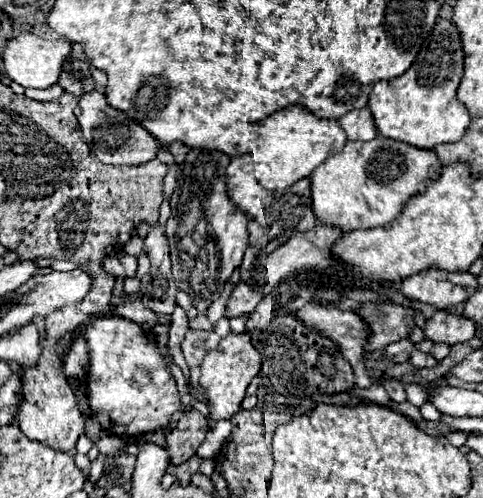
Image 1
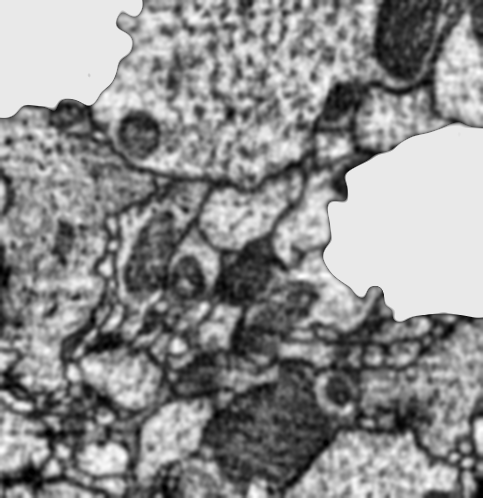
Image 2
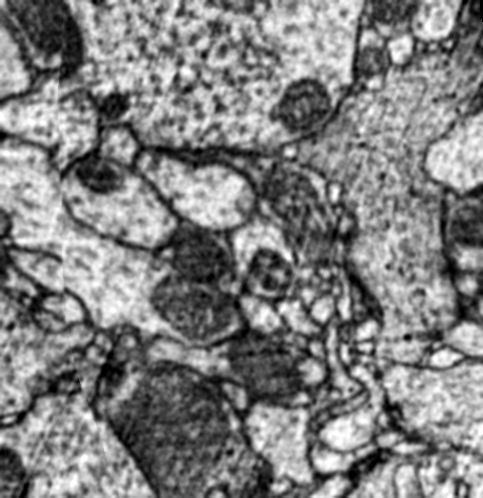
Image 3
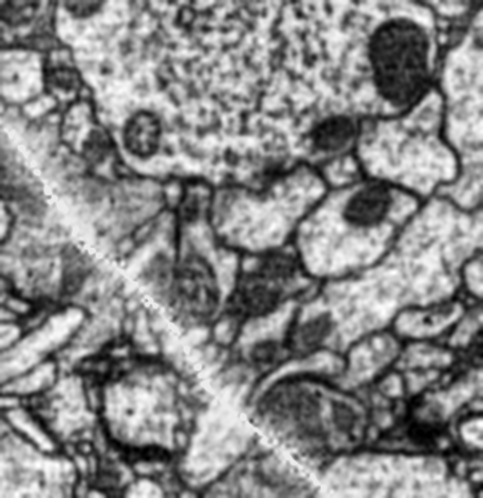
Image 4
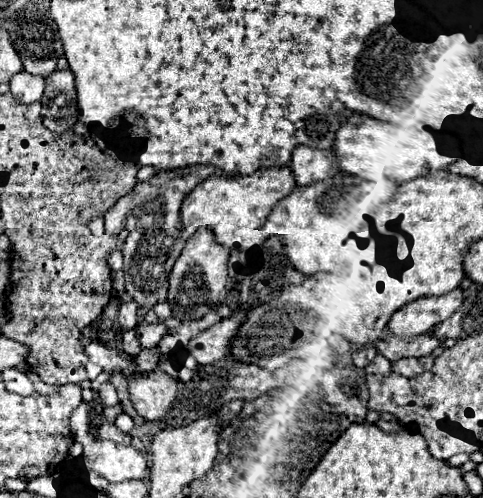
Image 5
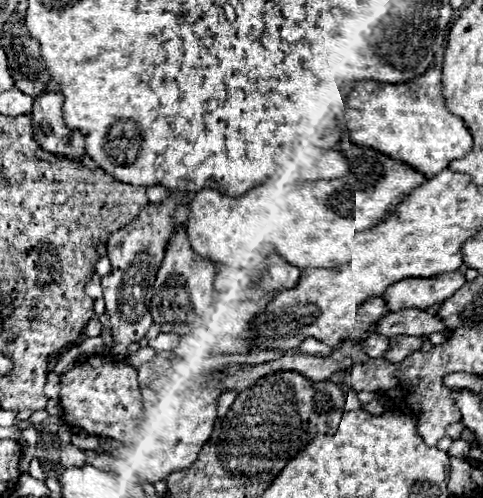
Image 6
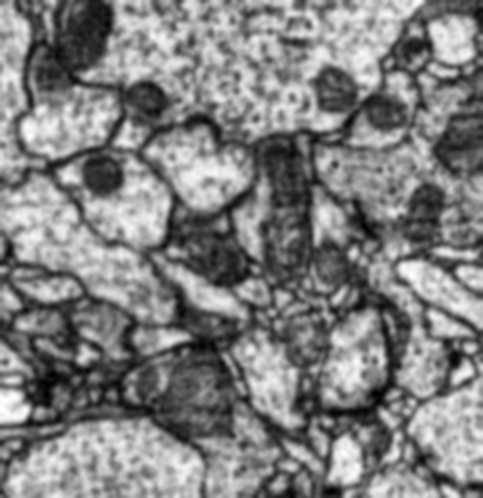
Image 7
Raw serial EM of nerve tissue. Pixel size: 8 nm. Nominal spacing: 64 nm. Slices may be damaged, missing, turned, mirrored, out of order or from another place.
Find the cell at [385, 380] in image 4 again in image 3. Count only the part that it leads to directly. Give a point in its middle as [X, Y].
[92, 354]

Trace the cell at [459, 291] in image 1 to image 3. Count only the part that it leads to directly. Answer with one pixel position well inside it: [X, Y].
[52, 275]

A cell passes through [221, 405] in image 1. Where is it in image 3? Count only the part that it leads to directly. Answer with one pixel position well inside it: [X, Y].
[278, 434]

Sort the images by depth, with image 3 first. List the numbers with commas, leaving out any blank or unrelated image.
3, 5, 2, 6, 4, 7, 1

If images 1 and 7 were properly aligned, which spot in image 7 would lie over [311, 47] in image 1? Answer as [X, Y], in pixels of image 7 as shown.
[191, 46]

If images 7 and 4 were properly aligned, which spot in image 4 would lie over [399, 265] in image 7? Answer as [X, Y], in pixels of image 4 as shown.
[92, 312]

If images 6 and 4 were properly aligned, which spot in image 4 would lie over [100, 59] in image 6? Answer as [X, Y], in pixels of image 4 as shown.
[120, 61]

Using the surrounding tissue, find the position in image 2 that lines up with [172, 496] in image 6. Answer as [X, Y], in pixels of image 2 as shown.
[174, 478]

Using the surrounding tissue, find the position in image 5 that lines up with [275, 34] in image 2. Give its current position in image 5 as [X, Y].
[253, 36]

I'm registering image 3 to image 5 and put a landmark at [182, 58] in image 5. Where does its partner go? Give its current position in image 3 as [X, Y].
[247, 26]

